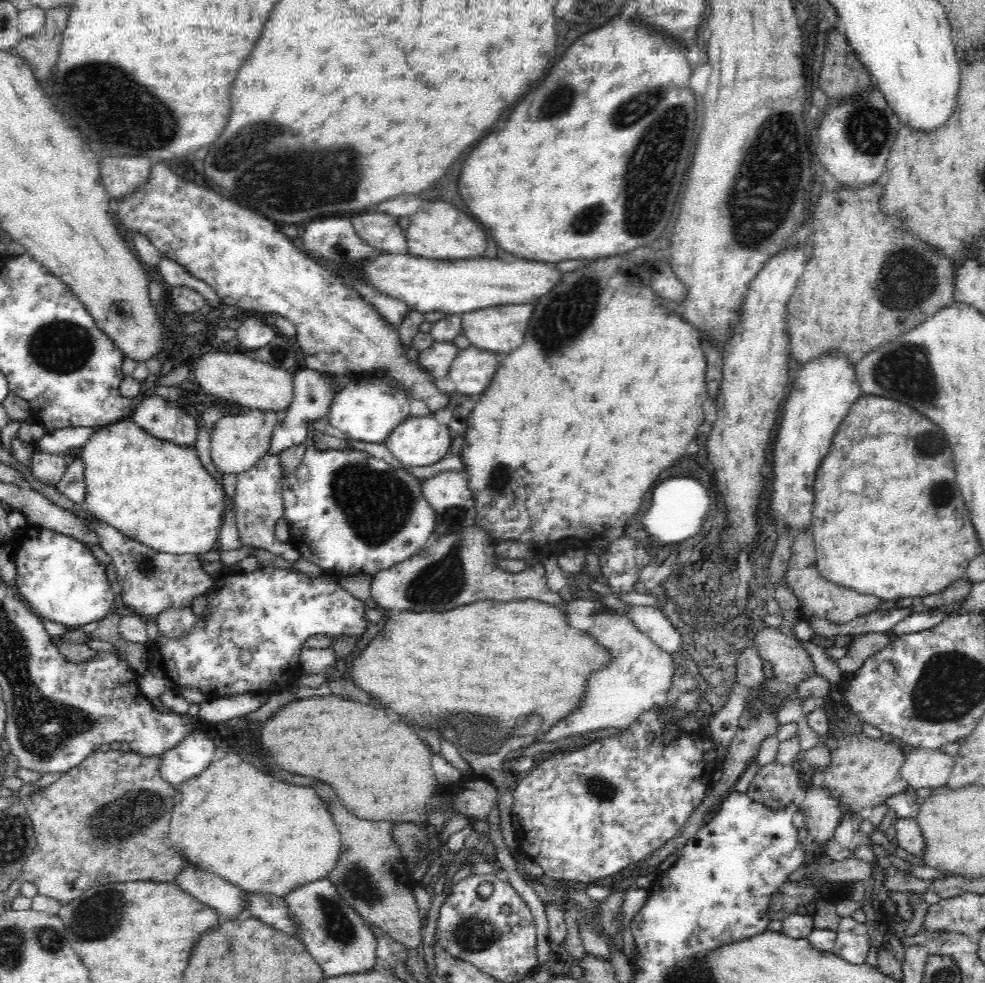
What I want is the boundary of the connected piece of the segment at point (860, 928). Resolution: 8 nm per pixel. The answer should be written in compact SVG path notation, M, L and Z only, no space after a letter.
M840 917L835 945L831 951L850 964L864 964L868 948L866 925L858 923L852 917Z

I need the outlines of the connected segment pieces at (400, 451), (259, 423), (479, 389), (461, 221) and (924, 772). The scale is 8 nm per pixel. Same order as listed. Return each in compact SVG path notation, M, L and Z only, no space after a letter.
M433 414L409 417L390 432L385 440L388 450L402 466L430 466L448 454L452 434Z
M224 406L224 418L213 424L210 434L210 456L215 467L222 474L242 474L250 470L270 450L270 436L277 424L274 411L258 411L247 407Z
M470 345L460 350L452 361L448 376L454 381L455 390L462 394L482 394L499 366L500 357L496 354Z
M424 202L412 216L405 232L408 254L436 260L462 260L482 256L486 236L480 226L448 202Z
M914 749L907 752L901 769L908 790L932 790L947 785L955 758L940 749Z

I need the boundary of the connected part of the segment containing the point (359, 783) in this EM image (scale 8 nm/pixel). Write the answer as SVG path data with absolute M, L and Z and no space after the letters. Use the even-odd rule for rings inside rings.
M340 696L306 698L280 708L262 728L260 740L262 746L268 748L270 754L274 756L276 766L300 776L312 776L324 780L336 790L336 794L344 802L344 808L350 810L354 816L370 822L389 821L392 824L418 822L428 825L424 806L432 796L435 796L435 790L439 786L430 764L433 754L430 748L412 732L412 728L408 728L402 720L392 722L386 716L386 712L362 706L360 702L350 700L344 702Z

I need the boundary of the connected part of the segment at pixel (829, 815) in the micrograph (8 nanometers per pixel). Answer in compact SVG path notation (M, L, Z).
M826 788L806 790L804 801L798 805L805 819L809 840L825 846L826 841L835 834L842 818L838 801L829 797Z

